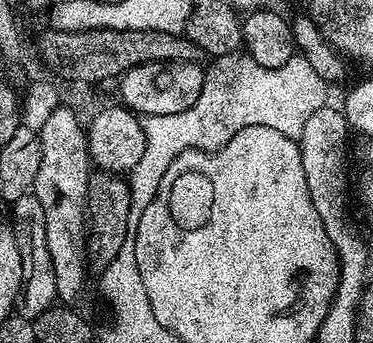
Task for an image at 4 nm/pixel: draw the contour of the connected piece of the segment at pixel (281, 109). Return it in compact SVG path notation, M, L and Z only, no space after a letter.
M247 54L233 59L218 56L215 64L221 68L229 64L229 68L208 69L195 106L179 114L159 114L142 119L147 150L143 150L139 166L135 166L127 176L131 190L130 225L136 226L139 222L143 210L147 210L151 198L155 198L159 182L163 174L167 174L167 166L171 166L179 154L216 152L227 146L227 142L231 142L239 130L247 130L247 126L271 126L271 130L279 130L279 134L287 134L287 138L300 141L303 126L310 120L311 114L326 107L327 83L315 74L314 68L300 54L294 54L278 68L259 66L259 62Z

